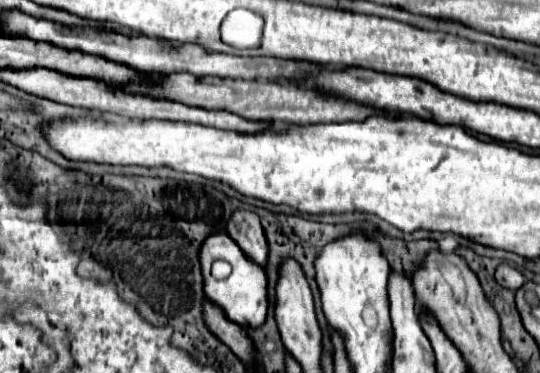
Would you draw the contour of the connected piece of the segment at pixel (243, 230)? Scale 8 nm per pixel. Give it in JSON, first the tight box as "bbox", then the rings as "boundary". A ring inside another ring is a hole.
{"bbox":[227,211,269,267],"boundary":[[[237,211],[227,223],[227,233],[231,239],[237,241],[237,245],[249,255],[251,261],[255,261],[259,267],[267,265],[269,247],[263,233],[263,227],[259,223],[259,217],[249,211]]]}

